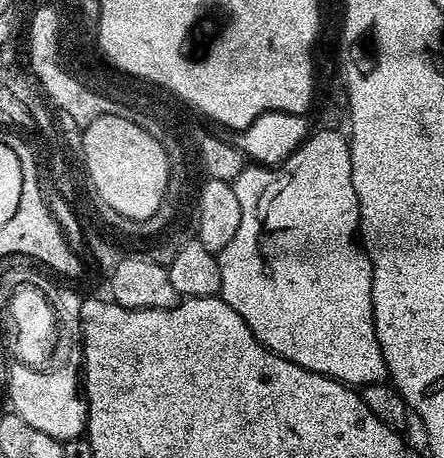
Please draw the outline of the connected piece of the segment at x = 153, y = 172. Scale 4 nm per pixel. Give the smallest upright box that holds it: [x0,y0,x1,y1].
[80,114,168,222]

